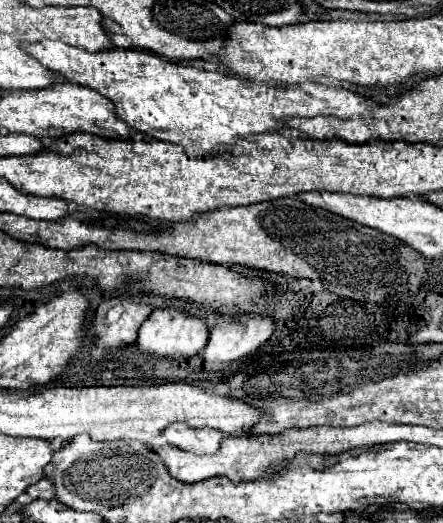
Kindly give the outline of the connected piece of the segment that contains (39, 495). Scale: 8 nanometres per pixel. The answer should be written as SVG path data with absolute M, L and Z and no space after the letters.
M42 477L36 485L28 487L26 493L28 493L32 499L54 499L54 497L56 497L56 485L54 485L52 479Z

